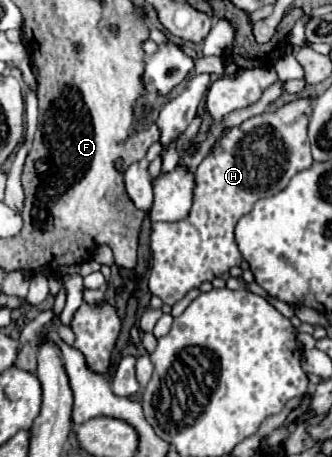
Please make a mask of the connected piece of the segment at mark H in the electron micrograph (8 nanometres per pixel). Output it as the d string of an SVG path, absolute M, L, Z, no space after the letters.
M300 97L274 111L264 111L262 115L256 115L224 133L224 137L212 147L210 155L206 155L206 159L196 169L194 205L190 209L190 215L178 223L152 223L152 233L150 233L152 265L148 271L148 289L152 295L158 295L166 305L174 305L190 289L200 287L200 283L212 281L214 277L220 277L228 273L232 267L238 267L242 263L242 255L234 239L234 227L238 219L250 213L256 201L274 197L276 193L284 191L288 181L296 173L310 169L314 163L310 155L310 141L306 135L310 113L312 113L310 97Z

